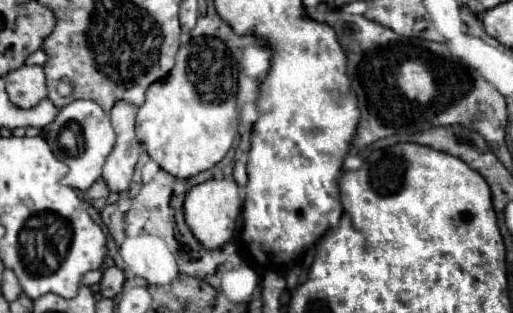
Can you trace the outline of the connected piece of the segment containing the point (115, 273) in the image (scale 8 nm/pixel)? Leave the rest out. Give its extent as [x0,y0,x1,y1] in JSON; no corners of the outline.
[100,267,124,297]

